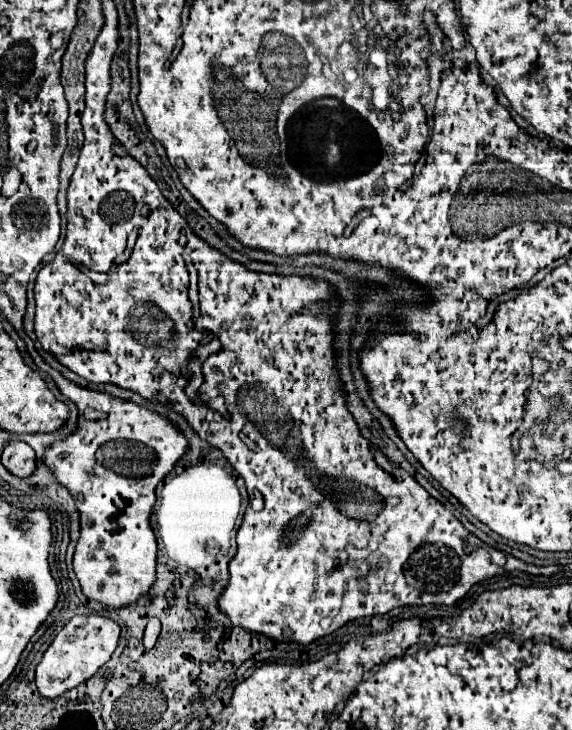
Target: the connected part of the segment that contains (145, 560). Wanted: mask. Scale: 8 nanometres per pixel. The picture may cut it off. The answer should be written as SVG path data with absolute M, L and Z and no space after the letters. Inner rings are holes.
M34 358L38 368L46 372L56 388L78 406L78 426L64 440L50 444L44 450L42 462L52 470L54 478L70 490L76 508L80 512L80 538L74 552L74 572L82 586L82 592L88 600L96 600L110 608L124 608L128 604L138 602L144 594L150 592L156 582L156 536L150 524L150 514L154 508L154 492L158 482L172 470L178 458L188 448L186 438L176 430L176 426L156 414L128 400L114 398L110 394L86 390L70 380L66 380L60 372L42 362L42 358ZM86 410L94 410L94 416L84 416Z

